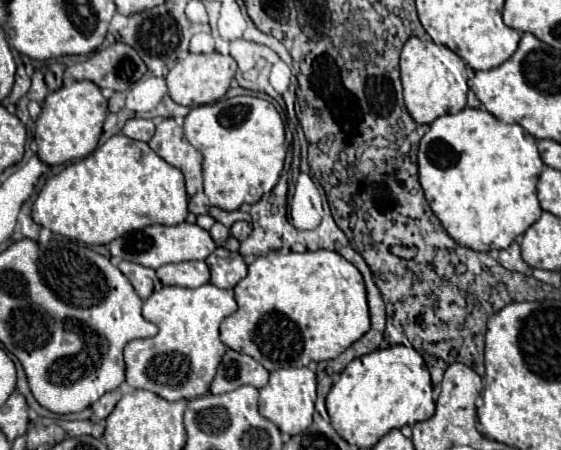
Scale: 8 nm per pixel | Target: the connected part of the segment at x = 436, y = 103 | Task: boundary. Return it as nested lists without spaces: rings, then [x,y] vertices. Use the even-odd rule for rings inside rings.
[[[410,38],[400,54],[400,74],[406,108],[418,124],[432,124],[436,118],[456,114],[466,106],[468,68],[464,60],[446,46],[438,46],[432,40]]]

